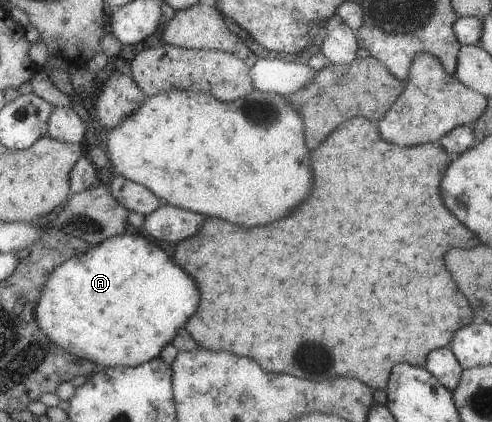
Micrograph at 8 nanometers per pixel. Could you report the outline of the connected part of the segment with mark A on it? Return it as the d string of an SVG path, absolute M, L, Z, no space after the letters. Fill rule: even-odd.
M131 230L125 234L104 240L101 244L91 245L83 254L78 254L78 256L74 256L66 260L65 263L60 264L50 274L50 279L46 282L44 290L42 290L42 297L41 300L38 300L35 316L38 327L53 341L53 344L56 344L69 354L74 354L77 358L90 360L90 362L94 362L100 368L118 366L138 367L161 356L161 352L176 338L178 330L184 328L186 322L196 314L198 306L200 306L200 290L198 290L198 284L194 282L194 278L184 268L180 268L174 256L168 256L156 244L156 241L153 242L150 237L140 236L140 234L135 234Z

